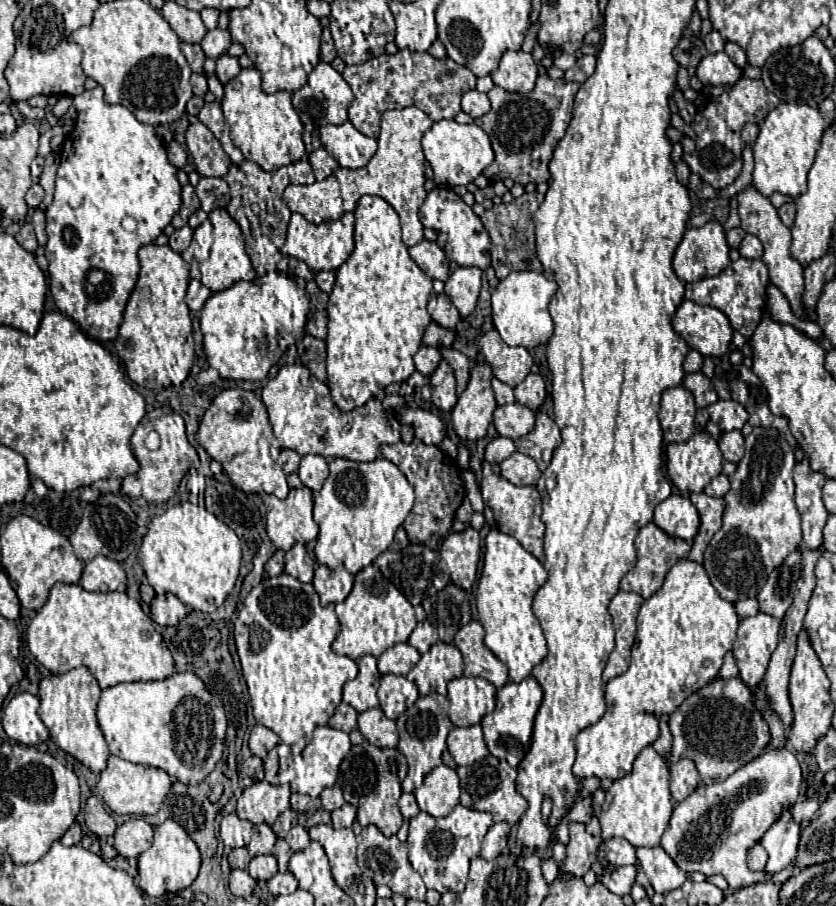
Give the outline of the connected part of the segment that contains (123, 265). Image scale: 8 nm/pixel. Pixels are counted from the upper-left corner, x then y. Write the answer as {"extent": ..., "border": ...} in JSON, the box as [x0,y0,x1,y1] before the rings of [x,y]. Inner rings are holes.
{"extent":[46,87,182,341],"border":[[[94,87],[90,91],[84,91],[80,95],[74,97],[74,107],[78,111],[76,123],[74,123],[74,131],[66,135],[64,145],[62,145],[62,153],[60,153],[60,165],[58,165],[58,177],[56,177],[56,193],[54,193],[54,201],[52,205],[46,209],[46,235],[48,235],[48,243],[46,243],[46,259],[50,263],[48,267],[48,275],[50,275],[50,293],[58,305],[58,309],[74,319],[80,329],[90,335],[96,341],[114,341],[114,335],[118,335],[118,323],[122,323],[122,311],[126,307],[126,299],[130,297],[130,291],[134,289],[134,283],[138,279],[138,271],[140,271],[140,263],[138,263],[138,249],[142,245],[154,243],[156,237],[162,233],[162,229],[172,221],[174,213],[182,207],[182,199],[180,199],[180,183],[176,177],[176,167],[170,165],[168,157],[166,157],[166,149],[164,143],[156,137],[154,127],[140,123],[126,107],[122,105],[108,105],[102,97],[102,87]]]}

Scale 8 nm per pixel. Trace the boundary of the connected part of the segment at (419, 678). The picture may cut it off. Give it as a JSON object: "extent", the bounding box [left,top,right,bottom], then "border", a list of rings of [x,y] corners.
{"extent":[406,641,464,695],"border":[[[438,641],[436,645],[430,647],[428,653],[420,657],[420,661],[406,677],[418,685],[420,695],[428,693],[446,695],[448,681],[462,677],[462,671],[464,671],[462,653],[454,645]]]}

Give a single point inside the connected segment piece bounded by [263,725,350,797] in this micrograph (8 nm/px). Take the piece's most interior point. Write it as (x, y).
(316, 768)

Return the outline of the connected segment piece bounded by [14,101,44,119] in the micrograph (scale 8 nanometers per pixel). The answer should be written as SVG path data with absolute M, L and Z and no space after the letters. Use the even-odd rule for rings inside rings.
M18 101L18 103L14 103L14 105L16 105L16 109L18 109L24 117L28 117L28 119L42 119L42 117L44 117L42 109L30 107L26 101Z

